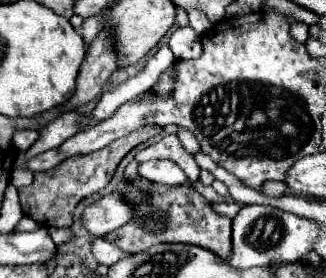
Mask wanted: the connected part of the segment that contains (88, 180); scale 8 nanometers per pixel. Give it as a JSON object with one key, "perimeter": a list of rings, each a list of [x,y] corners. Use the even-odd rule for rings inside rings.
{"perimeter":[[[144,125],[144,127],[136,129],[134,133],[112,141],[110,145],[106,145],[100,151],[94,151],[94,153],[88,153],[88,155],[68,157],[66,161],[62,161],[58,167],[54,167],[50,171],[34,173],[34,183],[30,187],[20,189],[20,203],[22,203],[24,213],[28,217],[32,217],[34,221],[46,225],[46,227],[70,227],[76,205],[82,199],[102,191],[110,183],[116,167],[128,155],[128,151],[132,151],[136,145],[140,145],[144,141],[156,137],[158,133],[162,133],[162,127]]]}

